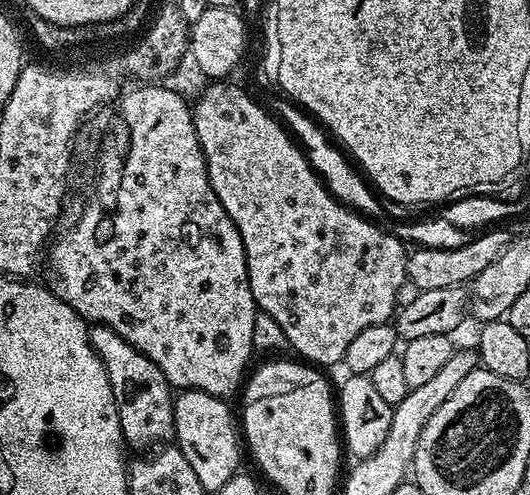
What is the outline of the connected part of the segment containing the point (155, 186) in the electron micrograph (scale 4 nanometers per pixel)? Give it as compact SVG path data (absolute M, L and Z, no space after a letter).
M144 83L139 87L132 87L132 90L125 95L124 102L120 105L121 111L124 112L122 114L123 120L132 127L135 127L135 125L144 126L137 133L135 130L131 134L128 158L124 161L122 183L114 194L114 200L116 200L116 206L114 203L116 221L113 227L115 240L98 266L93 265L91 268L85 269L83 274L74 274L69 271L61 276L58 281L60 283L58 293L64 299L70 299L68 306L79 317L83 317L92 325L110 327L118 335L122 335L122 339L126 339L126 343L130 343L135 349L147 355L164 372L168 384L172 386L173 390L197 389L198 391L206 391L215 397L228 399L231 398L231 393L239 385L241 388L246 377L244 368L247 367L248 360L254 357L252 336L254 335L254 319L258 310L248 282L248 264L244 254L244 244L238 235L238 227L234 227L230 215L226 215L222 203L218 203L218 195L214 195L212 190L212 184L208 178L208 164L204 158L204 153L200 150L198 131L192 122L194 109L191 104L188 106L188 103L190 101L187 96L168 90L163 83Z

